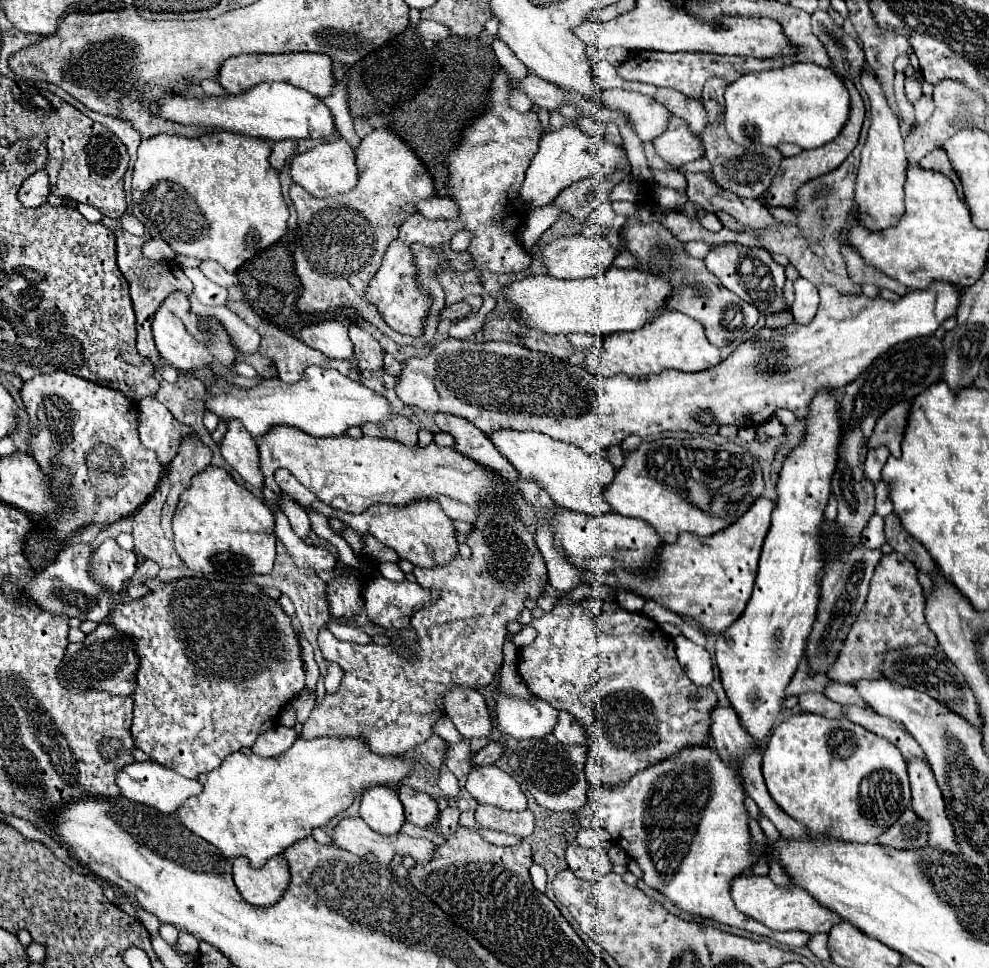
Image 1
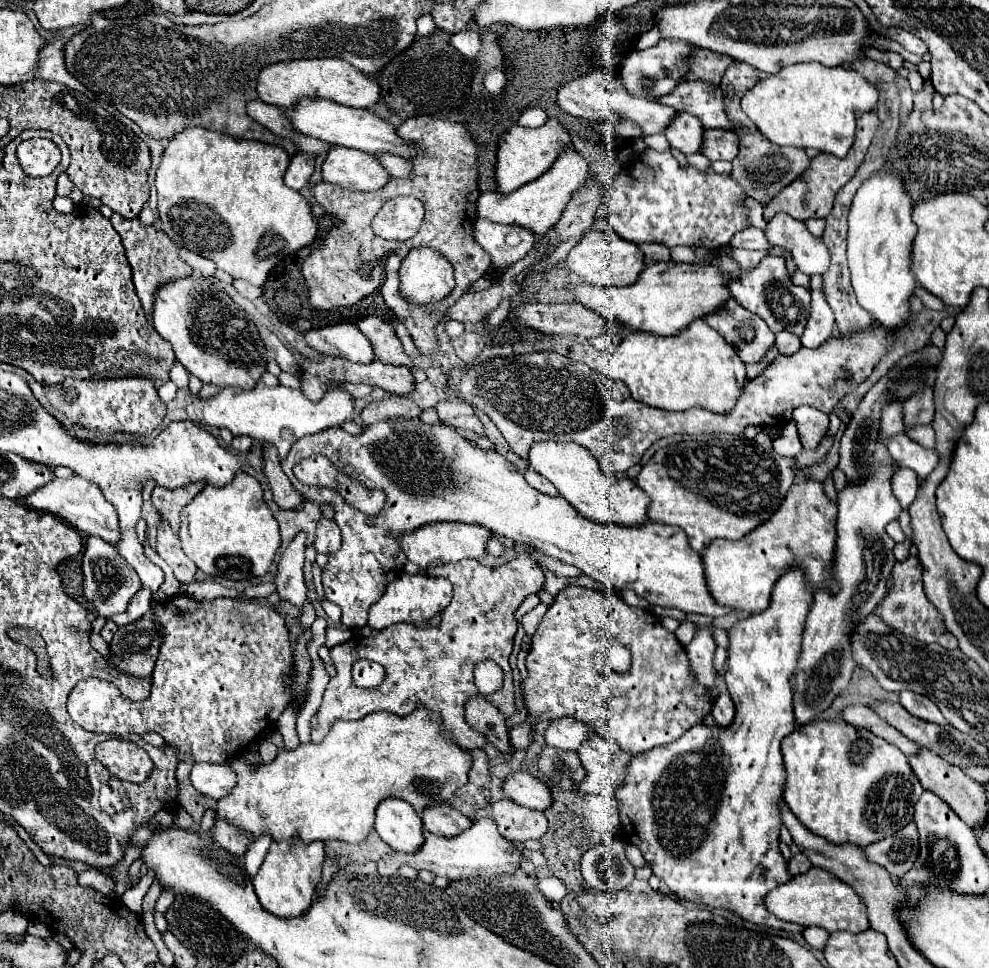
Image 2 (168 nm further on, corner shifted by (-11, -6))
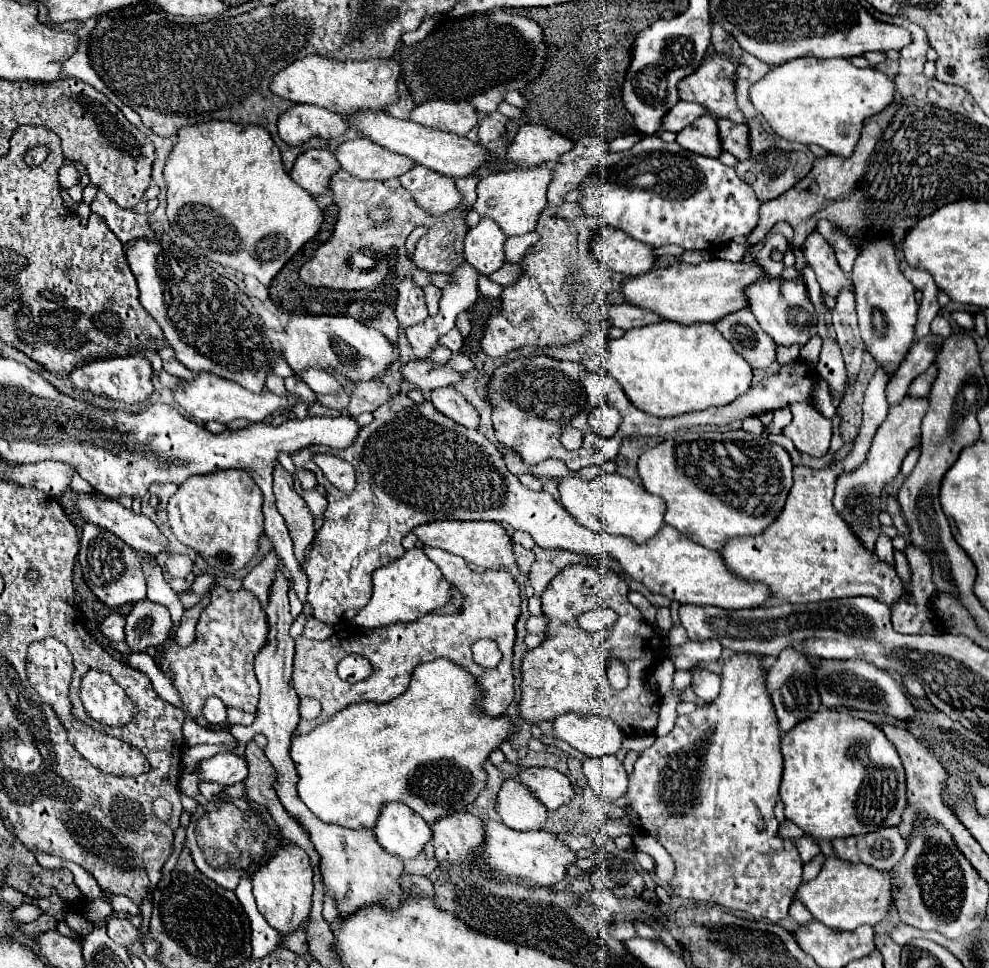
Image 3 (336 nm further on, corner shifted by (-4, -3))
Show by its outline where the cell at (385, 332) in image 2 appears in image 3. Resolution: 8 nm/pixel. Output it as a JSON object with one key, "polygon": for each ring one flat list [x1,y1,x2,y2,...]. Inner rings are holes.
{"polygon":[[360,299,360,301,350,303,348,315,368,327,382,331,392,343,398,341,398,319,396,319,392,307,388,307,380,301]]}

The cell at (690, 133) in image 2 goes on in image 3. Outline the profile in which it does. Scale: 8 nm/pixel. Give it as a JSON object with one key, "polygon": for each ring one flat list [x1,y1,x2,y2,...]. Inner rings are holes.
{"polygon":[[702,117,698,123,692,123,690,127,682,129,676,139,682,147,688,151,708,155,708,157,718,157,722,153,720,145,720,135,718,135,718,125,714,117]]}

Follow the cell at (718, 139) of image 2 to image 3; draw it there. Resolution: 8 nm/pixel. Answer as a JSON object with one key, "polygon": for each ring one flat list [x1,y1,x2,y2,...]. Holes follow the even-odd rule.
{"polygon":[[718,119,720,139,724,151,744,161,750,157,750,129,746,123,734,123,730,119]]}

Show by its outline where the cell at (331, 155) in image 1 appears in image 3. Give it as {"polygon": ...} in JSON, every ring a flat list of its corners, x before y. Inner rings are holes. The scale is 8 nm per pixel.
{"polygon":[[366,137,342,143,336,157,342,163,342,169,358,179,392,179,414,167,410,157,378,147,378,143]]}

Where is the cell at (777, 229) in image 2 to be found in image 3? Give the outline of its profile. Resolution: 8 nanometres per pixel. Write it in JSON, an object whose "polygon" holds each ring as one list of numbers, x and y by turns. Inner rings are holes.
{"polygon":[[814,231,814,235,810,235,810,239,804,241,804,257,812,265,818,283,826,295,836,297,842,289,852,289,850,275,846,275,838,267,830,243,820,233]]}

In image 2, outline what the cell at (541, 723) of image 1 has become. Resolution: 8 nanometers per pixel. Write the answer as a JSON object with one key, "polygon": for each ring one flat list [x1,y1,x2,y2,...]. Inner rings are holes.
{"polygon":[[557,718,545,728,543,738,547,746,561,750,577,750,589,734,591,730,585,728,583,722,577,722,573,718]]}

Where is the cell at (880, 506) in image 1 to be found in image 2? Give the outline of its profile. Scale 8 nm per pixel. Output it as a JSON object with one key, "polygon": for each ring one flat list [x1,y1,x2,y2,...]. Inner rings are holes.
{"polygon":[[899,468,891,478,891,488,893,488,893,496,899,500,901,508,907,510,913,504,913,498,919,490,919,480,917,480,917,476,911,474,911,470]]}

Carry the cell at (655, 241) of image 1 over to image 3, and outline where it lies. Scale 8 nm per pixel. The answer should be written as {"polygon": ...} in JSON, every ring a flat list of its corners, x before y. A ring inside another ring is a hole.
{"polygon":[[750,309,726,315,716,323,716,329,754,369,768,369,776,359,776,343,764,333]]}

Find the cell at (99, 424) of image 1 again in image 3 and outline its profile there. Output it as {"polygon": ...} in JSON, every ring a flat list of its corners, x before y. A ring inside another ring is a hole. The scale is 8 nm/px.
{"polygon":[[126,355,114,359,98,359,76,367,70,375,76,389,90,389,94,395,106,395,110,399,120,399,126,405,138,405,154,391,152,387,152,365,142,355]]}

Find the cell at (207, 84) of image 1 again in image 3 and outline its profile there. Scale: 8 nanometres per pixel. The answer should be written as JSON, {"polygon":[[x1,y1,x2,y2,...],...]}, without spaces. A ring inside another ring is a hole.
{"polygon":[[296,105,290,107,278,121,280,139,296,147,306,143,312,137,318,139,336,139,348,129,348,119,314,105]]}

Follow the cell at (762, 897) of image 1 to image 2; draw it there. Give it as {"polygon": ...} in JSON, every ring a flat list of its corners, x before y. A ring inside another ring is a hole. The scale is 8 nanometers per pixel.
{"polygon":[[815,866,809,872,793,876,791,880,787,880,781,886,777,886,775,890,771,890,765,896,763,904,771,914,775,914,777,918,781,918,785,922,799,924,803,928,819,926,819,928,825,928,829,934,833,934,833,932,859,934,869,928,865,904,855,894,855,890,849,884,841,882,839,878,833,878,833,874,829,874,827,870,817,870]]}

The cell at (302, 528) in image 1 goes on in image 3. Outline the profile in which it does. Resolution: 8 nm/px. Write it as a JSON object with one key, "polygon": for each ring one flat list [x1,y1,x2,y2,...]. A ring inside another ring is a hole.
{"polygon":[[270,551,252,571,248,571,248,575,242,579,242,585,246,591,250,591,252,595,258,597,258,601,262,603,262,607,268,603,268,593,270,593,270,583,274,581,276,569,278,569,280,561,276,551]]}

